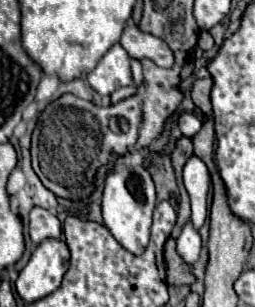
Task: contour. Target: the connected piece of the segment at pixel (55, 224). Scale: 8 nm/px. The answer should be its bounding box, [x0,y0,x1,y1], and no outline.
[30,209,62,243]

